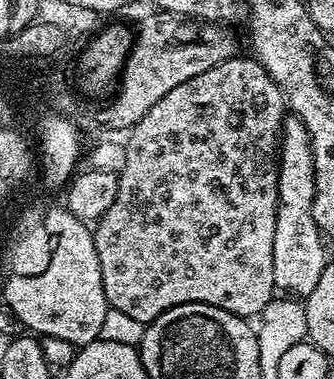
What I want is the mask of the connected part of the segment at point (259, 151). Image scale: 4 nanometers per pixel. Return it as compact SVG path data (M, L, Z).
M236 55L201 75L193 75L181 87L173 87L165 99L157 104L138 123L132 125L125 144L125 167L117 176L119 186L113 203L103 212L103 218L94 226L93 236L97 247L97 259L101 263L101 283L108 306L133 319L150 323L165 311L181 303L209 303L221 307L244 319L258 318L267 304L276 296L273 279L273 235L277 231L277 207L279 206L279 138L283 132L285 98L279 85L250 55Z

